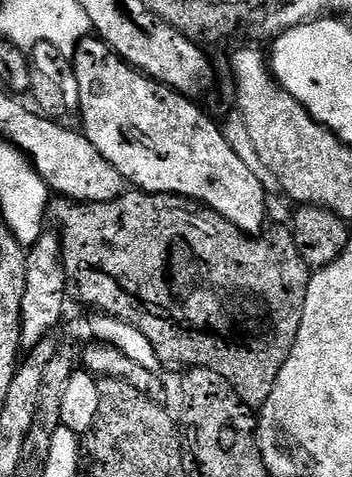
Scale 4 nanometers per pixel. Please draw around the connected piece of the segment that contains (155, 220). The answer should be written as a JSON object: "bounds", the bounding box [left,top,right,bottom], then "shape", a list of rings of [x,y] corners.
{"bounds":[47,191,311,410],"shape":[[[126,191],[114,201],[90,206],[53,199],[47,213],[52,224],[58,225],[72,296],[143,331],[166,370],[210,369],[223,375],[250,409],[260,410],[267,403],[279,371],[295,347],[311,276],[288,228],[270,228],[260,235],[241,233],[239,227],[211,209],[198,207],[189,197],[140,191]]]}

